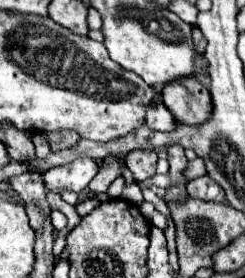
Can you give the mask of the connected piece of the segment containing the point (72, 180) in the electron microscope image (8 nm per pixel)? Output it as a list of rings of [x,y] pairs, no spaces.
[[[78,157],[74,163],[68,163],[62,167],[50,167],[48,171],[42,173],[42,181],[46,185],[46,191],[52,191],[52,193],[62,193],[62,191],[80,193],[88,187],[96,171],[98,171],[98,165],[94,159]]]

